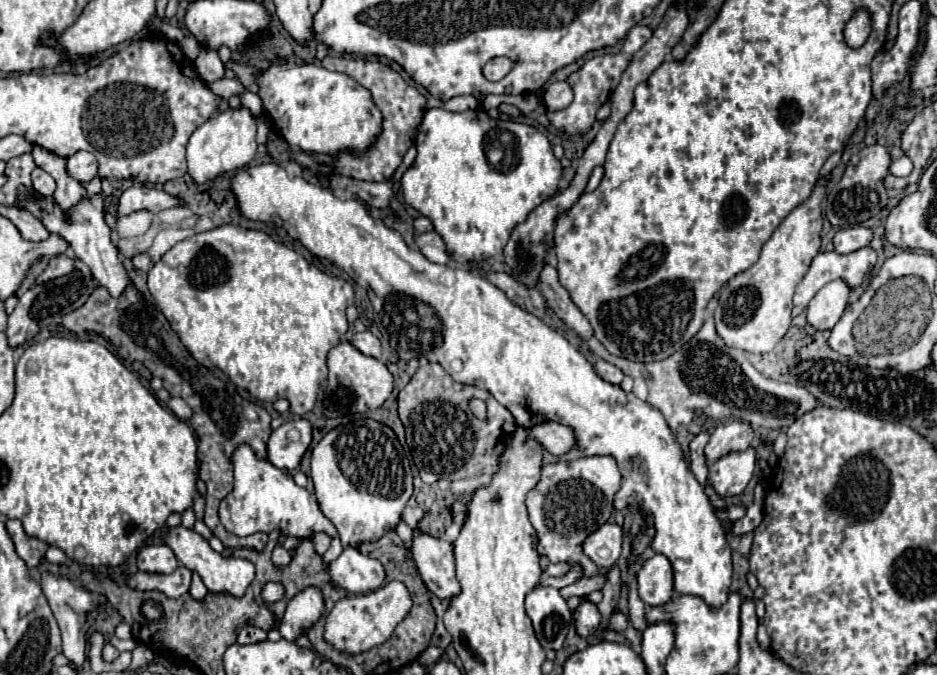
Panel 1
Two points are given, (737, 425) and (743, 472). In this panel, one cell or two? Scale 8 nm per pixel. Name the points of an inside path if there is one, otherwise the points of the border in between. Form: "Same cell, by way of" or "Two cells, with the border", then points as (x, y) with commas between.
Two cells, with the border (708, 467), (711, 467), (717, 460), (719, 460), (719, 458), (725, 457), (727, 454), (742, 452), (748, 450), (751, 447)

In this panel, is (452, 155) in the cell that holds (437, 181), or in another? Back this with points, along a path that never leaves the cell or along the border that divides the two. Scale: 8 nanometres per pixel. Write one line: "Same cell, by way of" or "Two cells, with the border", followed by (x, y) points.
Same cell, by way of (445, 168)

